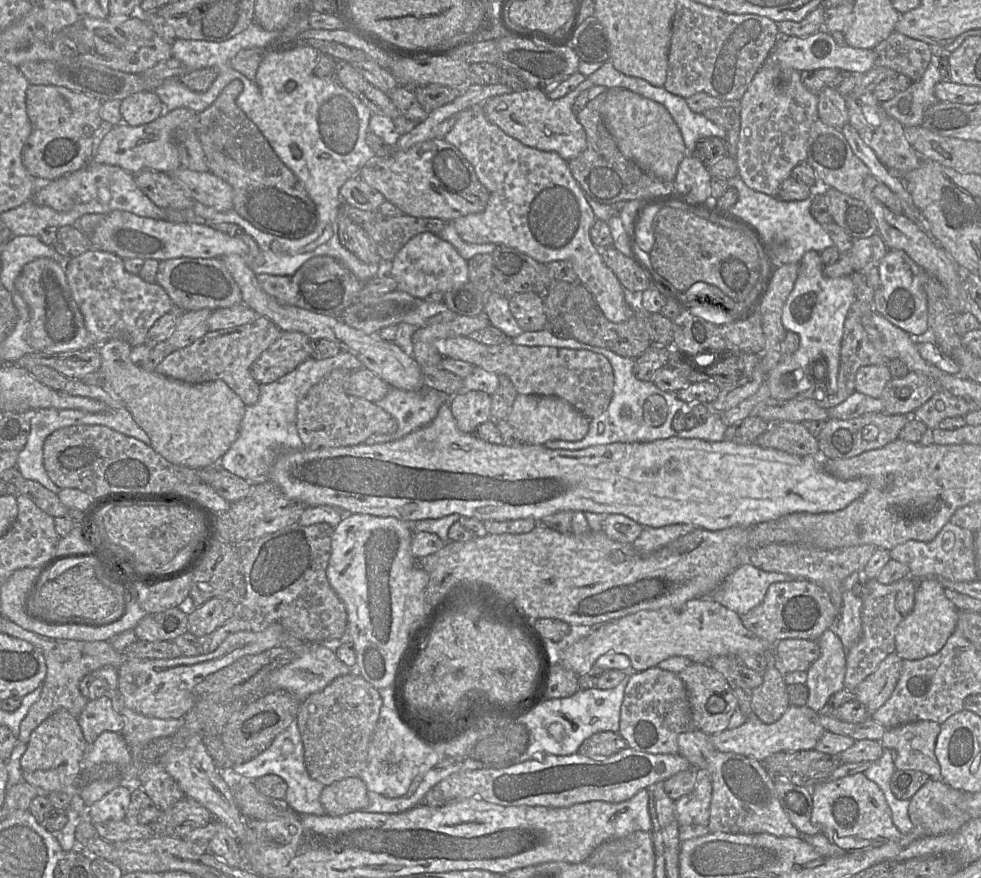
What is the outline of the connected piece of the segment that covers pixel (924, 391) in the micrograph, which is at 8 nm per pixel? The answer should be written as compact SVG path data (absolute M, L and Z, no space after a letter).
M910 371L902 378L892 378L885 386L881 399L885 413L910 415L941 390L931 377Z

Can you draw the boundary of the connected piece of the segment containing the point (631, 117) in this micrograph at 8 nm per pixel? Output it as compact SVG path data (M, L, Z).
M607 89L607 98L600 107L602 120L620 152L644 172L661 180L674 182L679 164L688 154L679 127L660 103L628 89Z

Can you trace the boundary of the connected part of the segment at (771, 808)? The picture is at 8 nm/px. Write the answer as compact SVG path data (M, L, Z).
M699 729L684 732L678 735L679 754L688 760L696 770L704 769L710 774L712 782L712 799L710 804L709 832L723 832L730 834L758 834L769 833L780 837L800 837L799 830L791 823L788 815L781 806L776 795L774 778L768 773L763 763L753 757L741 754L720 752L714 748L710 735Z

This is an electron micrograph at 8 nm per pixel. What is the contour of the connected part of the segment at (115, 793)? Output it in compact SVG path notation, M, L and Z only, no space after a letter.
M120 784L112 789L87 809L87 816L93 823L107 820L125 819L130 804L132 785Z

